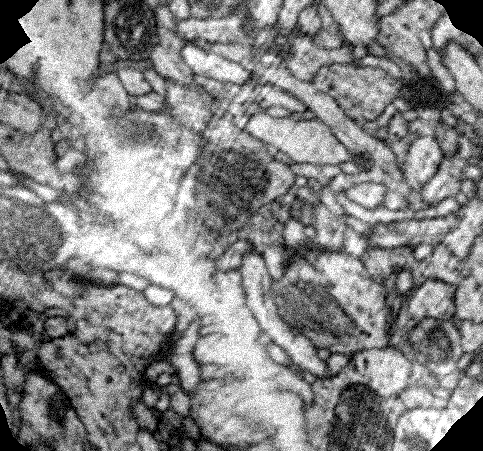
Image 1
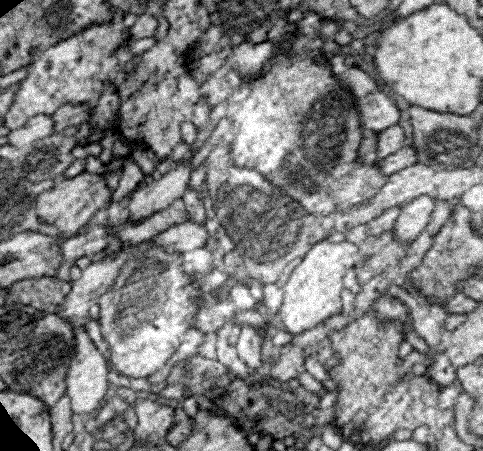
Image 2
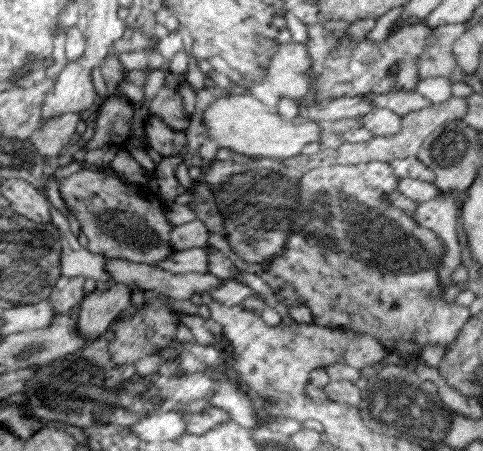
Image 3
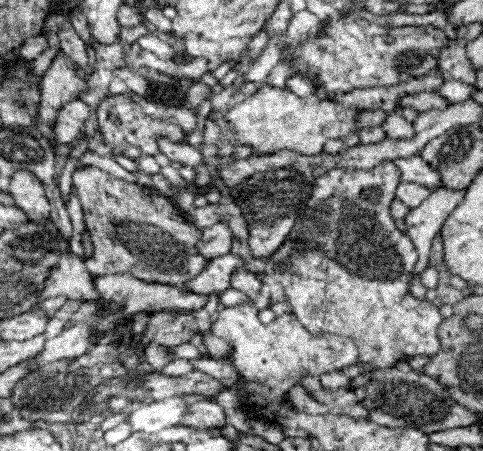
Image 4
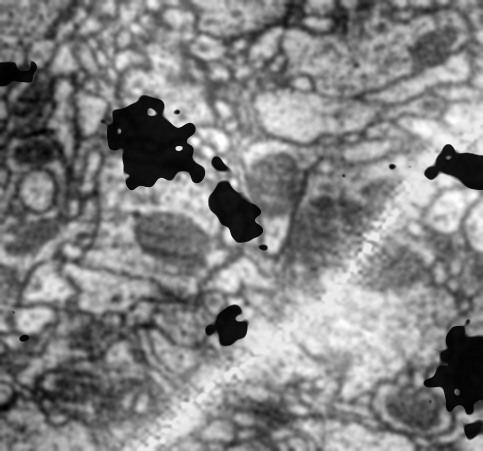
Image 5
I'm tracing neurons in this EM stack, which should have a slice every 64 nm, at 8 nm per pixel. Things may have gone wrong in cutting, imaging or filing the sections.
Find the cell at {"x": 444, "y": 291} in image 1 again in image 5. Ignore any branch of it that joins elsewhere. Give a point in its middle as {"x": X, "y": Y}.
{"x": 91, "y": 109}

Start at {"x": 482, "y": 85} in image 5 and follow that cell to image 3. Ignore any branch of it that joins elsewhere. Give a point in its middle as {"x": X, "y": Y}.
{"x": 436, "y": 90}

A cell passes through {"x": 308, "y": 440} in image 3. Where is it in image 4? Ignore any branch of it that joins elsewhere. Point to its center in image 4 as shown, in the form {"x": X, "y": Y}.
{"x": 292, "y": 448}

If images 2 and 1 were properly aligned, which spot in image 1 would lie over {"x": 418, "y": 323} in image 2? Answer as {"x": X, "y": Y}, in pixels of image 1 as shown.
{"x": 330, "y": 47}

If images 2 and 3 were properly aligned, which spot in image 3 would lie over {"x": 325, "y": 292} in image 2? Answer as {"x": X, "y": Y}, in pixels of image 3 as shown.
{"x": 252, "y": 123}

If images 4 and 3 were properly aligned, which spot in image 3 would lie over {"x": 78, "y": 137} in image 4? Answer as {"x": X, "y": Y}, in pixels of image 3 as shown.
{"x": 74, "y": 145}

